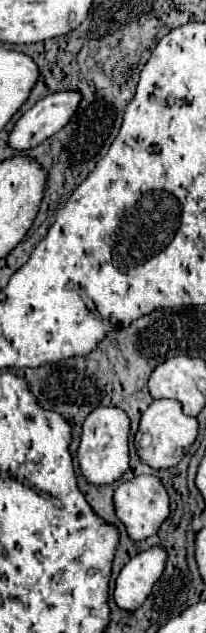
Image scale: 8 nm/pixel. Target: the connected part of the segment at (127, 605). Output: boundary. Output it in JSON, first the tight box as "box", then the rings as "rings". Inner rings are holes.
{"box":[114,547,166,611],"rings":[[[154,547],[132,557],[116,577],[114,601],[122,611],[136,611],[148,597],[154,581],[162,575],[166,553]]]}

